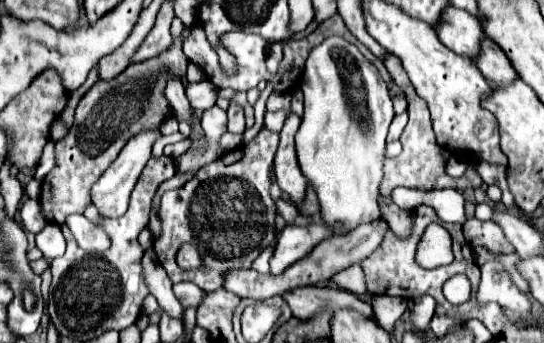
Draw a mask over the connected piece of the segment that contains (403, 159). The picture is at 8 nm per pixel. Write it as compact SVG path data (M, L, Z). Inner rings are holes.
M390 52L386 54L384 58L384 64L392 76L392 80L404 90L406 94L406 100L408 100L408 124L402 132L402 154L396 156L396 158L386 158L384 160L384 178L382 178L382 184L380 184L380 194L382 196L390 196L390 192L398 186L406 186L406 188L420 188L420 190L432 190L432 188L456 188L456 190L462 190L462 188L478 188L478 174L470 168L466 176L460 178L460 188L458 188L458 180L448 176L446 174L446 150L442 146L436 144L436 138L434 138L434 132L432 132L432 126L430 126L430 114L428 114L428 104L416 94L412 82L408 80L404 68L402 68L402 62L392 56Z

